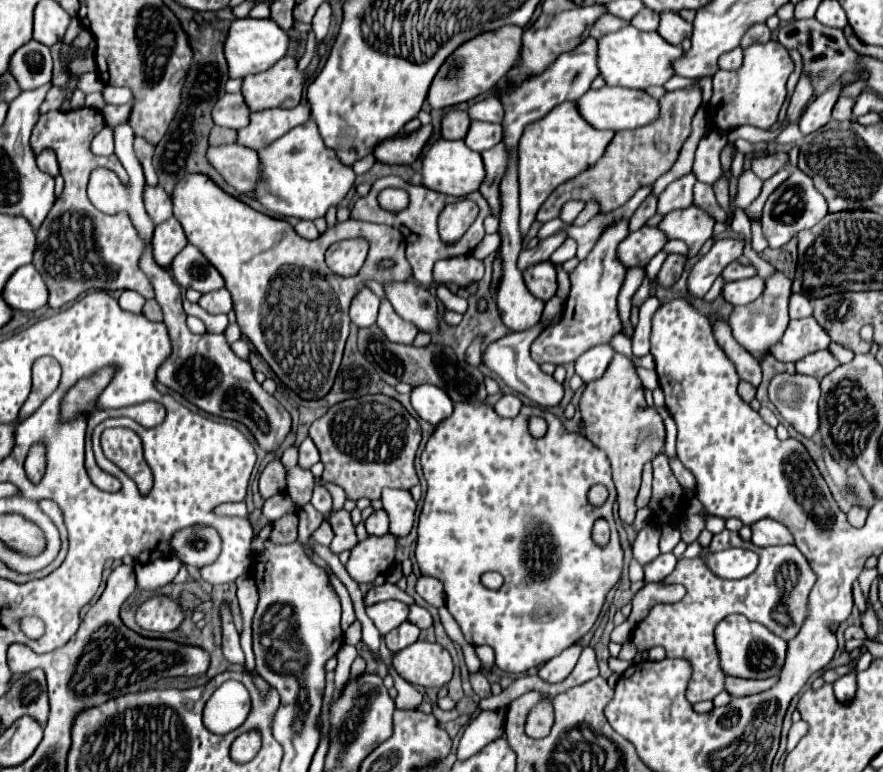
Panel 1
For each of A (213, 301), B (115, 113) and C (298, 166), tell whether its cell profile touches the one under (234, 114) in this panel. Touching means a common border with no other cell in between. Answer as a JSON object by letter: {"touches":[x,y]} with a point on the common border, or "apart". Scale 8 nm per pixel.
{"A":"apart","B":"apart","C":"apart"}

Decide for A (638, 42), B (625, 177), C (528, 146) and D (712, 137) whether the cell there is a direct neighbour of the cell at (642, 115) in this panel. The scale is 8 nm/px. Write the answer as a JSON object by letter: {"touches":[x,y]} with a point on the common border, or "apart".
{"A":{"touches":[625,86]},"B":{"touches":[646,124]},"C":{"touches":[590,122]},"D":"apart"}

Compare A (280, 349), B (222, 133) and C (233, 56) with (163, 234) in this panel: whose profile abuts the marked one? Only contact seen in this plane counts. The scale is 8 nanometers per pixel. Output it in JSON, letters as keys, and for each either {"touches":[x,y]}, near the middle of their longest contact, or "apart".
{"A":{"touches":[181,228]},"B":"apart","C":"apart"}

